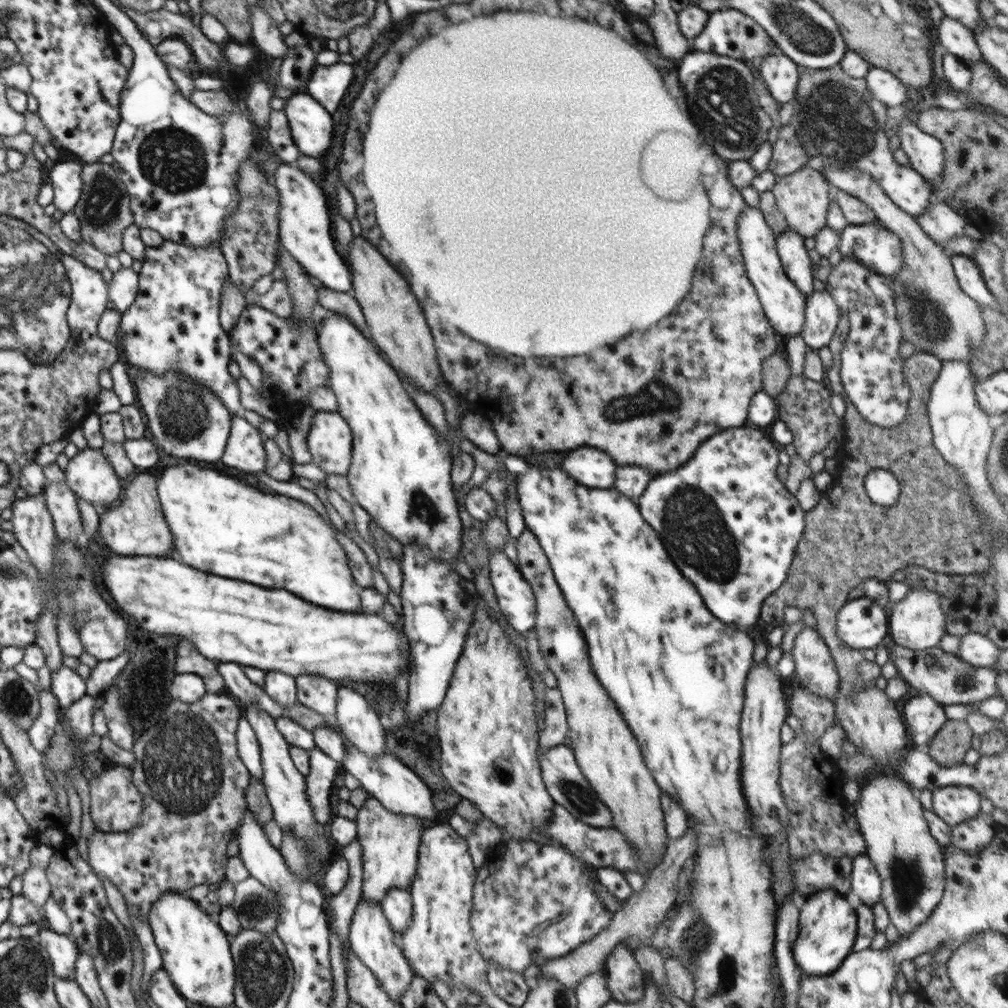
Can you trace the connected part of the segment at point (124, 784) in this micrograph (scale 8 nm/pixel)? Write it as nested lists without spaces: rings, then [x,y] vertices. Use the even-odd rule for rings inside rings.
[[[112,764],[90,782],[90,816],[99,830],[105,833],[122,832],[134,828],[143,813],[143,798],[133,784],[133,772],[124,765]]]

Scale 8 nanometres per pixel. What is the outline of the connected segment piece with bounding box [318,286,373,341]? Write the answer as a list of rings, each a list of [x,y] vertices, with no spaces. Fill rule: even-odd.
[[[322,286],[322,289],[318,289],[318,295],[318,303],[328,312],[344,314],[350,322],[354,323],[354,326],[358,327],[358,330],[362,331],[366,338],[373,340],[362,309],[352,292],[337,292]]]

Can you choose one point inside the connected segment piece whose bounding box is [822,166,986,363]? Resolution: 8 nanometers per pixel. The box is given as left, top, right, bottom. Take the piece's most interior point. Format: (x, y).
(934, 313)

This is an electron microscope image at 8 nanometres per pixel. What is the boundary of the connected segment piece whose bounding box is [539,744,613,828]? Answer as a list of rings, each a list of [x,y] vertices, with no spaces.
[[[559,744],[542,751],[539,755],[539,765],[544,785],[555,804],[563,806],[574,818],[588,826],[596,828],[613,826],[611,810],[598,798],[595,790],[582,775],[570,746]]]

